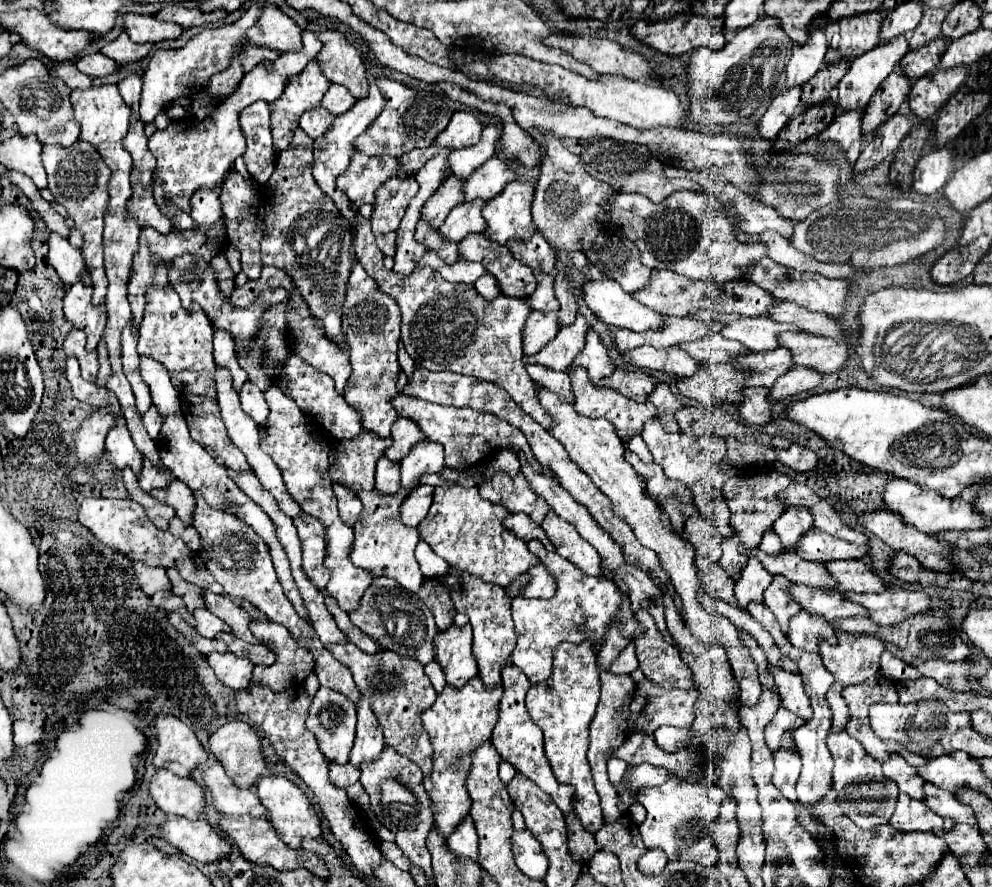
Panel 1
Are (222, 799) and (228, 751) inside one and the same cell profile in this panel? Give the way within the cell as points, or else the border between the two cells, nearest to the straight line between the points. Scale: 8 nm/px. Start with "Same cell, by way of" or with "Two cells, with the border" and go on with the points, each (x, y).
Two cells, with the border (217, 761), (219, 761), (223, 765), (223, 768), (225, 769), (227, 776), (230, 776), (239, 788), (254, 789)

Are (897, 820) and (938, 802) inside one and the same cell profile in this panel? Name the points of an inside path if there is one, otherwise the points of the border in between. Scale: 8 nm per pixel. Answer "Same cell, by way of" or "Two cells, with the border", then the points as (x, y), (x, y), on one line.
Two cells, with the border (922, 801), (935, 814), (943, 818), (950, 818), (956, 823)

